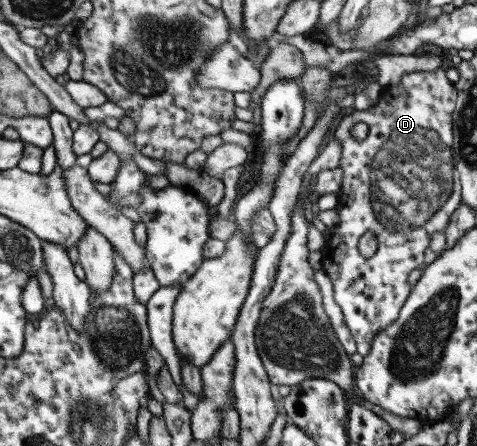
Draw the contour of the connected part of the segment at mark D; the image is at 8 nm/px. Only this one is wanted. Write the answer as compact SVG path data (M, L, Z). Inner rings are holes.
M438 68L433 73L430 71L415 71L403 73L399 80L389 86L384 86L381 89L377 102L367 110L347 110L342 113L340 123L335 125L333 132L334 140L338 140L340 144L340 159L338 168L342 176L339 191L337 193L337 204L335 204L335 211L339 216L338 224L329 228L331 236L324 242L321 252L321 270L329 277L333 289L333 300L335 304L341 308L345 325L349 329L349 334L353 338L356 346L357 354L364 357L371 348L373 337L375 337L381 330L390 326L397 318L404 300L407 298L411 286L407 284L407 274L417 268L423 262L423 251L429 247L429 238L435 233L443 233L447 223L449 223L451 214L459 208L460 202L460 180L457 171L455 170L455 160L453 156L453 149L450 148L452 144L452 112L454 111L454 104L456 101L456 88L446 75L446 70ZM355 122L363 123L368 131L361 142L355 142L349 136L349 128ZM363 233L373 233L377 237L377 250L371 258L363 258L357 251L357 243Z

